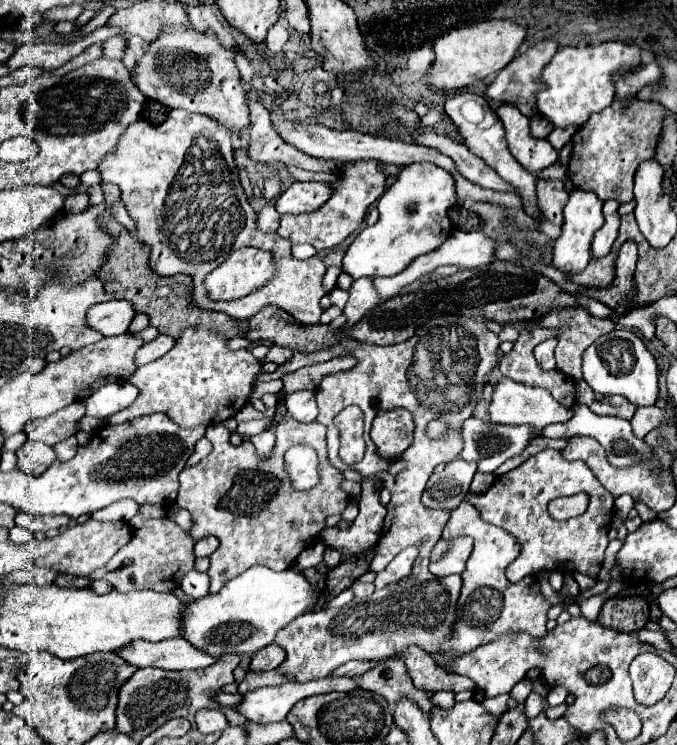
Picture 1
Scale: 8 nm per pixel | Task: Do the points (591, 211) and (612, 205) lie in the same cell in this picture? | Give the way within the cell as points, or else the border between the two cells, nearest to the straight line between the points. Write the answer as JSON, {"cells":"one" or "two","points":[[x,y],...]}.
{"cells":"two","points":[[591,257],[590,246],[592,243],[592,238],[594,237],[594,234],[604,225],[605,222],[605,218],[602,212],[603,202]]}

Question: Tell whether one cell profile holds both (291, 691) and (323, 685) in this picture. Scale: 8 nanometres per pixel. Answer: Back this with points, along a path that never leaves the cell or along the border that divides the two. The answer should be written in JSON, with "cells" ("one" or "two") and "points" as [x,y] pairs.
{"cells":"one","points":[[307,687]]}

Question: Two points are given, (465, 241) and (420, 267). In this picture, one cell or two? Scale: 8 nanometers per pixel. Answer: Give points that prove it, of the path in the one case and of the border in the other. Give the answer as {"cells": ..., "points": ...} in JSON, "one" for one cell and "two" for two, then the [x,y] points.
{"cells":"one","points":[[443,258]]}

